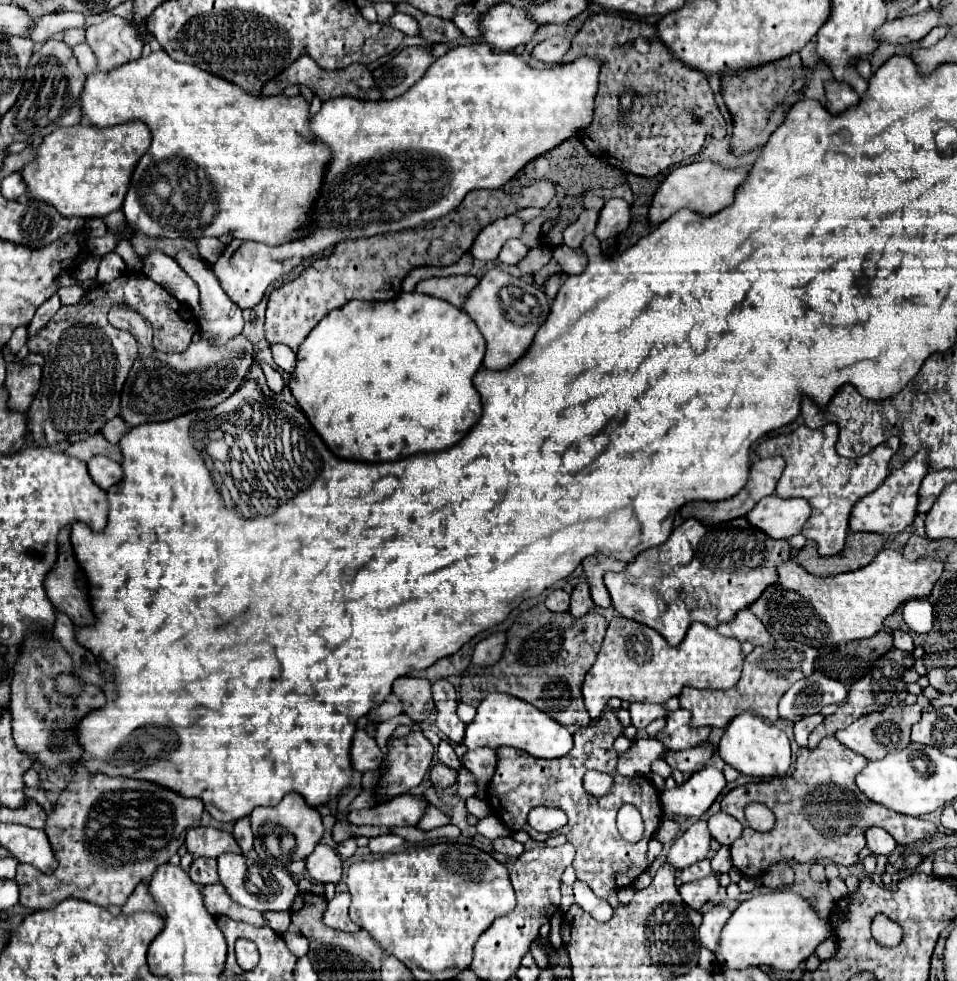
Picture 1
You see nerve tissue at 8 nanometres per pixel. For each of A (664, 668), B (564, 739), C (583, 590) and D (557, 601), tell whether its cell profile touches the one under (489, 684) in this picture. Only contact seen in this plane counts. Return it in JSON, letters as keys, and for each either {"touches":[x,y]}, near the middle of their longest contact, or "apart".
{"A":{"touches":[587,672]},"B":{"touches":[527,702]},"C":{"touches":[578,616]},"D":{"touches":[554,610]}}

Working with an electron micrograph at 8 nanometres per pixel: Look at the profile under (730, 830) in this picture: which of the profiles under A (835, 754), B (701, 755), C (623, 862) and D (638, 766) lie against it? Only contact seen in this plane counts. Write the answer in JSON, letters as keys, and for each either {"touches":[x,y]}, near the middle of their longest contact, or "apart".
{"A":{"touches":[738,821]},"B":"apart","C":"apart","D":"apart"}

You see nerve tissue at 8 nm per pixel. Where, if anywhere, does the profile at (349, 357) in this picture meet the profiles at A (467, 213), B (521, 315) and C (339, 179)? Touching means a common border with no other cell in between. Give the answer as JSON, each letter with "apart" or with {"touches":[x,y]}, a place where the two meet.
{"A":{"touches":[342,306]},"B":{"touches":[480,331]},"C":"apart"}

